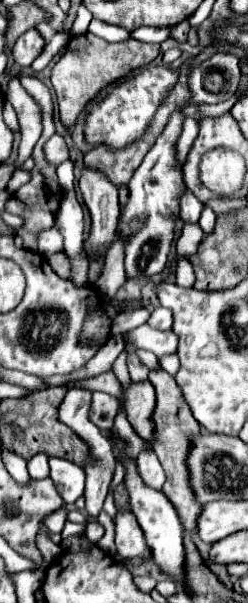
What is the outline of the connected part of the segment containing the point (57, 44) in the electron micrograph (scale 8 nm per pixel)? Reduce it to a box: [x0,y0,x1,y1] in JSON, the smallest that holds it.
[30,33,74,73]

